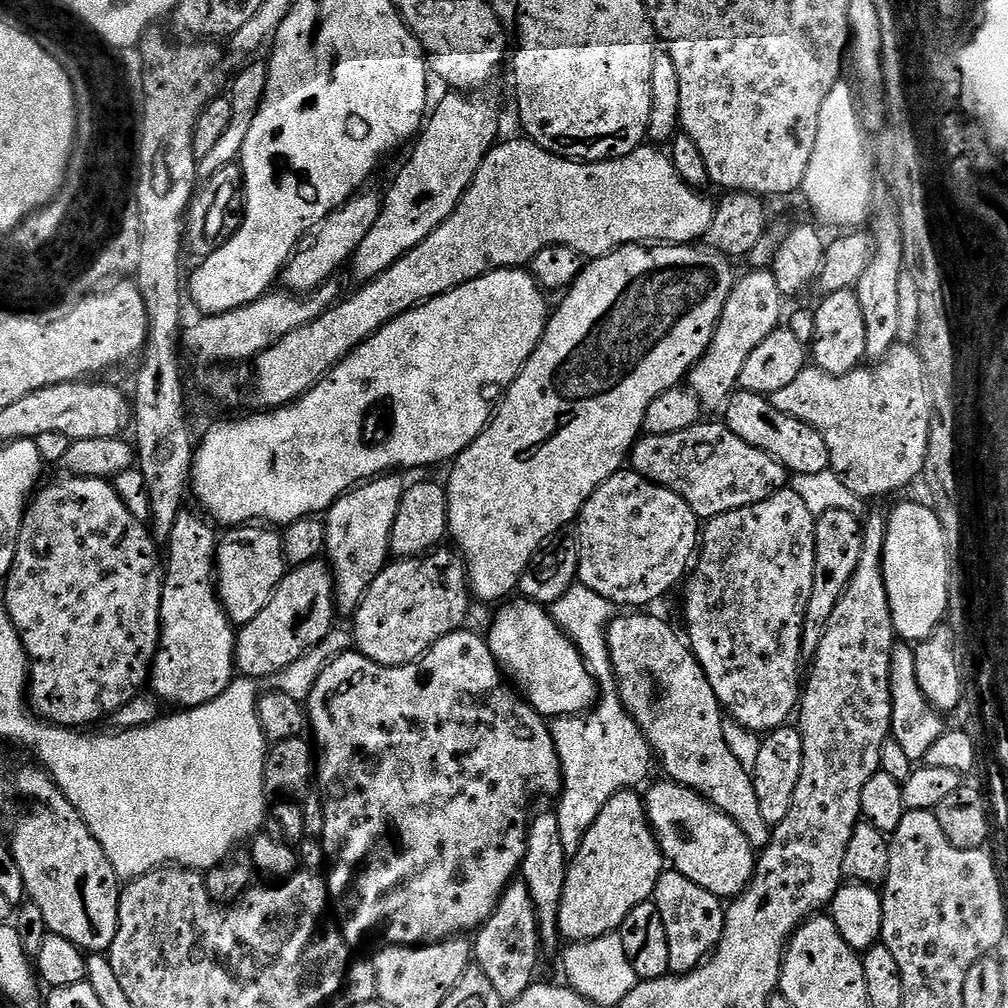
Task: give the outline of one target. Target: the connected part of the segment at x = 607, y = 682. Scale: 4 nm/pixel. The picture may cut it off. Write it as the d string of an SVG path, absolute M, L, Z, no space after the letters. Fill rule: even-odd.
M575 583L558 598L558 602L550 605L550 611L554 622L576 644L577 650L582 654L586 666L602 689L594 707L578 716L562 716L551 721L552 737L556 753L560 758L560 772L564 775L564 783L558 797L560 808L555 809L558 818L558 826L562 833L562 846L566 846L566 854L569 858L578 854L578 846L582 846L582 838L586 838L586 830L594 826L598 814L602 814L602 808L614 794L635 789L648 776L652 764L654 768L654 753L648 745L648 739L642 734L642 730L636 725L636 720L626 710L626 706L620 697L620 689L616 687L616 671L612 665L610 650L608 649L608 625L614 619L614 606L602 594L594 594L590 586Z

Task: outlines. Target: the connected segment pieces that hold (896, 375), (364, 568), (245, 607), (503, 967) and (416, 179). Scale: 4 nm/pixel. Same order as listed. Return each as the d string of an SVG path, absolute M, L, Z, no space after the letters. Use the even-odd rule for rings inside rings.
M897 346L878 361L875 361L871 372L868 366L856 368L850 374L845 376L835 376L823 372L821 368L815 366L806 366L802 370L802 374L798 374L798 378L794 378L794 382L789 382L787 386L782 386L782 390L772 393L770 399L774 406L778 406L778 410L782 410L784 414L790 414L799 420L805 420L811 428L816 428L818 434L822 434L822 438L826 442L826 450L832 459L831 467L842 478L842 482L846 482L849 490L854 490L854 494L858 494L860 499L865 502L871 502L875 496L888 496L891 492L896 492L899 488L904 488L907 484L912 484L916 479L925 475L925 468L928 466L928 454L932 440L932 420L934 422L934 411L932 405L932 396L929 392L927 374L923 366L923 360L915 347Z
M385 474L377 476L375 480L366 480L364 483L356 485L356 487L353 488L351 492L347 492L346 495L339 496L326 513L326 519L324 520L324 552L326 553L327 563L332 569L332 583L336 585L336 606L341 613L355 613L356 607L360 605L362 598L366 594L366 590L370 590L374 578L390 563L390 553L392 551L390 534L394 530L394 518L398 518L398 510L400 509L400 503L404 497L404 489L406 487L405 481L400 481L398 477L399 475L396 474Z
M253 522L232 526L219 537L216 545L216 595L224 604L233 625L243 626L254 622L270 602L274 590L282 582L286 571L284 538L279 531Z
M513 882L509 884L508 889L502 894L494 914L490 914L487 922L475 933L474 939L474 964L480 968L490 978L490 982L498 990L498 995L504 1001L511 1002L522 998L526 990L531 988L536 976L536 963L542 957L540 946L540 931L538 930L538 918L534 910L534 902L530 896L530 890L523 882Z
M452 90L447 94L449 96L442 97L437 108L435 105L431 109L415 141L417 144L412 157L405 162L404 169L397 174L396 181L388 188L388 193L383 193L378 222L370 226L370 234L362 238L362 246L358 246L358 250L352 255L352 276L360 280L356 282L377 280L386 269L394 266L394 262L398 262L407 252L414 250L414 246L430 238L430 234L434 234L434 230L438 230L438 226L442 226L446 218L450 218L450 214L466 194L474 174L478 174L484 155L498 143L496 135L500 132L500 108L490 97L484 96L488 94L465 94L459 90Z

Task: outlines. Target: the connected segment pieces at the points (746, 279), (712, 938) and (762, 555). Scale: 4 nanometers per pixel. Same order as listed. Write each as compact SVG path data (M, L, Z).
M752 270L749 273L749 276L741 275L732 287L712 344L691 370L690 387L693 394L700 399L701 409L720 410L727 405L729 396L737 391L746 358L750 358L750 354L754 354L754 350L758 350L758 346L762 346L762 342L781 327L786 300L780 295L776 275L770 270Z
M666 870L656 883L654 902L658 906L658 914L662 914L662 923L666 926L666 943L670 946L669 973L685 976L687 972L700 967L720 945L720 940L724 937L725 901L710 894L710 890L702 890L698 882L690 882L690 878L681 872Z
M791 487L783 488L780 492L770 494L762 502L754 502L750 506L742 506L738 510L730 510L726 514L718 514L713 520L707 521L702 528L702 543L698 548L698 559L687 577L684 588L684 624L688 627L686 640L690 645L696 660L702 666L714 694L718 698L721 709L731 719L737 720L741 726L750 732L767 734L775 728L783 728L788 720L797 715L802 695L802 668L800 672L800 659L806 656L804 650L804 624L806 612L810 606L810 594L814 594L814 530L816 517L810 514L798 498L798 494Z

